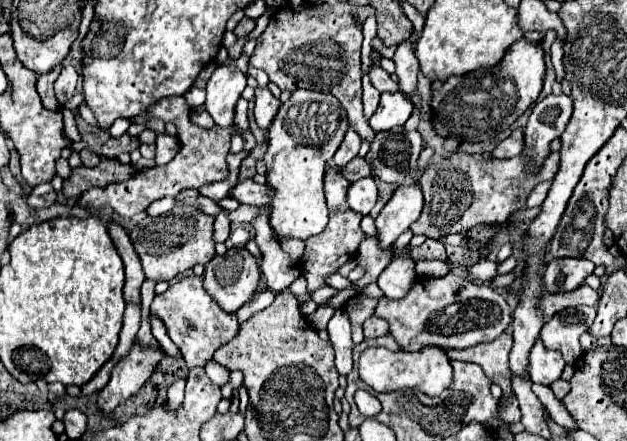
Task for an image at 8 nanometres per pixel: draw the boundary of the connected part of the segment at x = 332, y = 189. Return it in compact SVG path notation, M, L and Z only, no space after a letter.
M329 169L329 173L325 175L325 197L327 197L327 207L329 207L329 223L319 235L305 239L305 253L299 261L299 271L309 281L307 293L313 293L313 291L321 289L323 285L327 285L325 277L337 273L341 265L345 265L349 259L353 259L361 241L367 239L367 235L359 227L359 223L363 219L361 213L351 211L345 201L345 193L347 193L349 185L351 183L337 169Z

